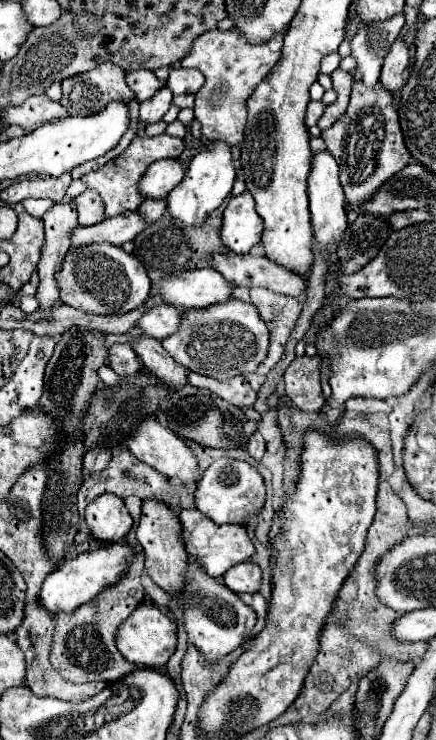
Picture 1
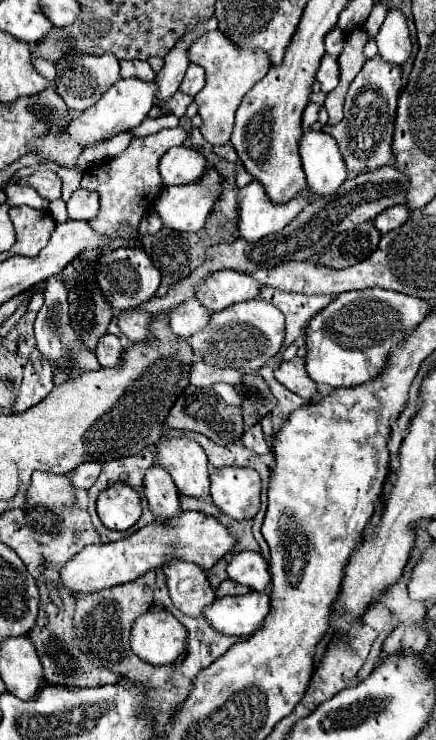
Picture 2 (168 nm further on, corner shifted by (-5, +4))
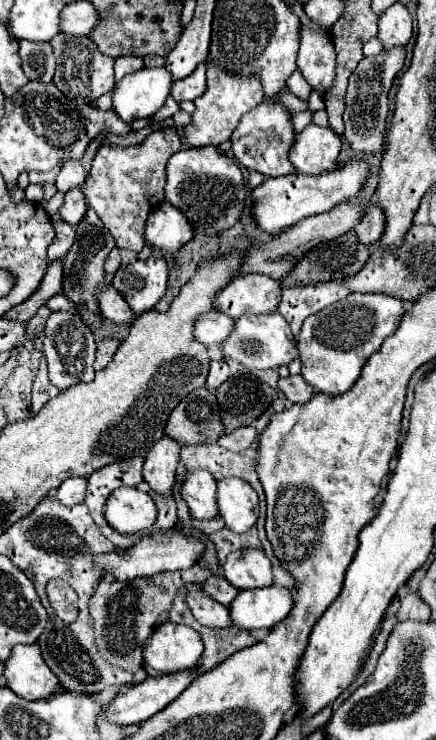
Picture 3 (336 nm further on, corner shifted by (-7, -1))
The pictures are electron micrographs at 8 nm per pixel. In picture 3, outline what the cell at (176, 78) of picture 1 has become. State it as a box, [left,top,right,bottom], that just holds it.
[172,63,206,101]

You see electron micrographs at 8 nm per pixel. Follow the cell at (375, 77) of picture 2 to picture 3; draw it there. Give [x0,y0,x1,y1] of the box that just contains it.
[344,47,406,157]

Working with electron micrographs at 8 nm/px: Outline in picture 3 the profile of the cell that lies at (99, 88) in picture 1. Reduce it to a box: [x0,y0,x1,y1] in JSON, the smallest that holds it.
[50,33,114,105]

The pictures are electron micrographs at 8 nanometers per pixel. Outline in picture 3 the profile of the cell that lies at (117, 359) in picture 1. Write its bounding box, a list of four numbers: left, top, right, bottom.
[94,339,120,371]

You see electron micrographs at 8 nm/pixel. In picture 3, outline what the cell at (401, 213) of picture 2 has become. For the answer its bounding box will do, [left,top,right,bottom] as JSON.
[352,205,384,245]

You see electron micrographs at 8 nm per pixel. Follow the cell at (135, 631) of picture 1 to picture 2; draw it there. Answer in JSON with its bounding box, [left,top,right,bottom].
[130,610,186,666]

